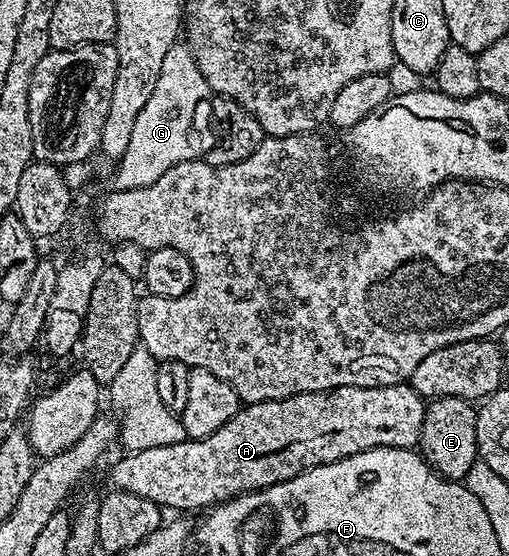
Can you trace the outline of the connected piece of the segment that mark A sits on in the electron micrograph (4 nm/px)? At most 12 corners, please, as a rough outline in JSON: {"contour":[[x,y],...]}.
{"contour":[[409,384],[244,405],[124,453],[111,486],[214,508],[378,446],[419,445]]}

